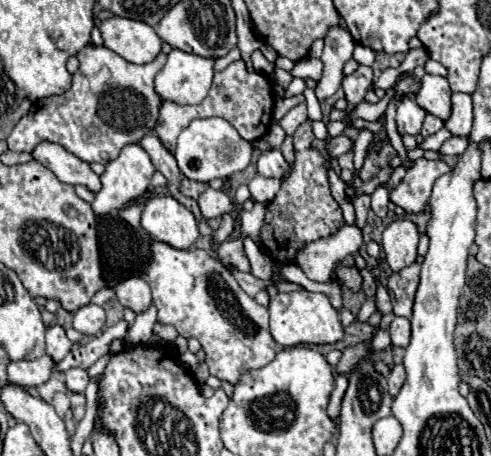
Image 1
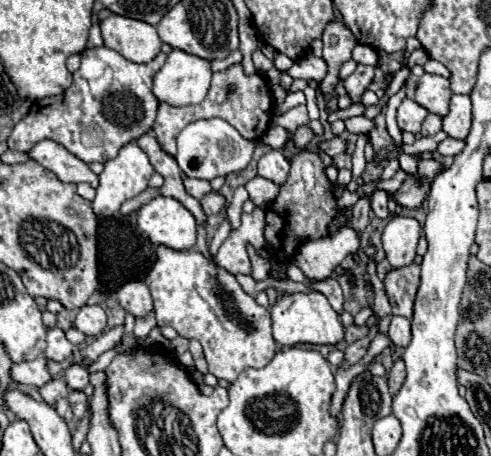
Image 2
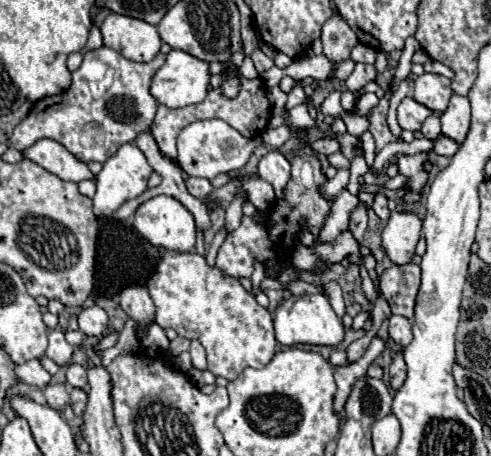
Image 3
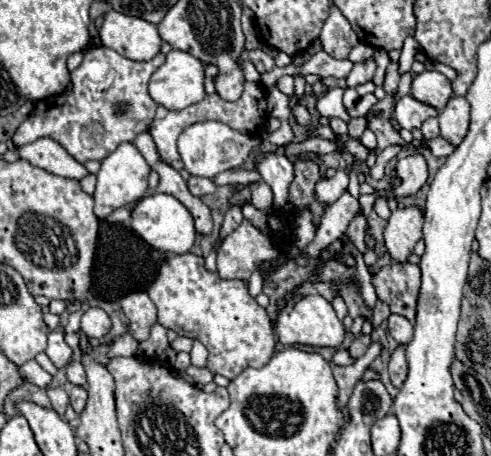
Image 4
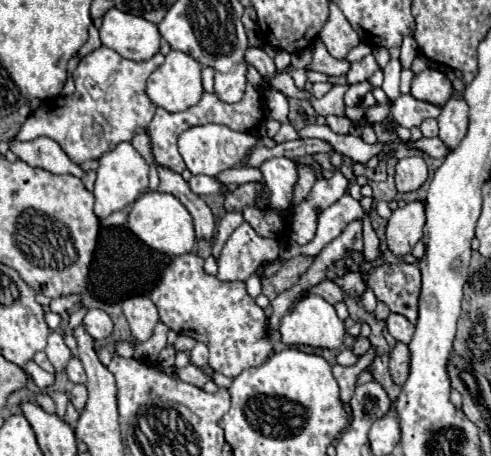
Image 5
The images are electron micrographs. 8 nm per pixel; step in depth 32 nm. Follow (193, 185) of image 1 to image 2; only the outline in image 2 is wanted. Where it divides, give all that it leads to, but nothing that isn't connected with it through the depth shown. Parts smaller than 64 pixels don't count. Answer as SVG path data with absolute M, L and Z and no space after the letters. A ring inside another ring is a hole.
M184 178L184 186L186 186L186 192L198 200L212 190L208 180L198 180L198 178Z

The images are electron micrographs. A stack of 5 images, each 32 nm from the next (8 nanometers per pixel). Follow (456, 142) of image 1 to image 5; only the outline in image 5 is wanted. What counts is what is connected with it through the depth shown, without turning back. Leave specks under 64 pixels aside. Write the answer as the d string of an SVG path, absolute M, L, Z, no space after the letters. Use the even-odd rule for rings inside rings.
M410 138L410 140L406 140L404 142L408 148L412 148L412 150L418 150L418 152L422 152L422 154L428 154L428 156L432 156L432 158L444 158L446 154L448 154L448 148L444 146L444 142L440 140L440 138L420 138L420 140L414 140L414 138Z

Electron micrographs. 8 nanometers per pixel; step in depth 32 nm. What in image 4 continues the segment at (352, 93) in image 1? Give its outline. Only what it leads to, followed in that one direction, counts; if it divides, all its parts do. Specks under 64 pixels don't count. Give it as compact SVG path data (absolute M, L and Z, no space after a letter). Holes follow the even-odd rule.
M368 58L368 60L364 60L364 62L358 62L358 64L354 64L354 68L350 70L350 74L348 74L348 78L346 78L346 84L348 84L348 86L364 84L364 82L372 80L374 72L376 72L376 62L374 62L374 58Z

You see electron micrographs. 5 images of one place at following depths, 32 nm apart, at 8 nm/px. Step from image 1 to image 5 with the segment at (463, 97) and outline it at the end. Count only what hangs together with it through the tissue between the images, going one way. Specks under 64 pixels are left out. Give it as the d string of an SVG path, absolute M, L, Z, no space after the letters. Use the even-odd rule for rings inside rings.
M450 98L442 106L438 126L440 126L438 138L446 144L446 148L454 150L462 142L468 130L468 104L464 100Z

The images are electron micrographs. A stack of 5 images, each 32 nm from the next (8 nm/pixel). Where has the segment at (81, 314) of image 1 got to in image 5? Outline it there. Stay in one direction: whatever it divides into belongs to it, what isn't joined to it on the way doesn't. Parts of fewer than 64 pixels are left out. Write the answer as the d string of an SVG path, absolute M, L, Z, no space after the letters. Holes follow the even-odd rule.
M88 310L86 316L84 316L84 326L88 330L88 334L94 338L94 340L104 340L112 334L114 330L114 324L112 324L112 318L106 314L106 312L100 312L100 310Z

